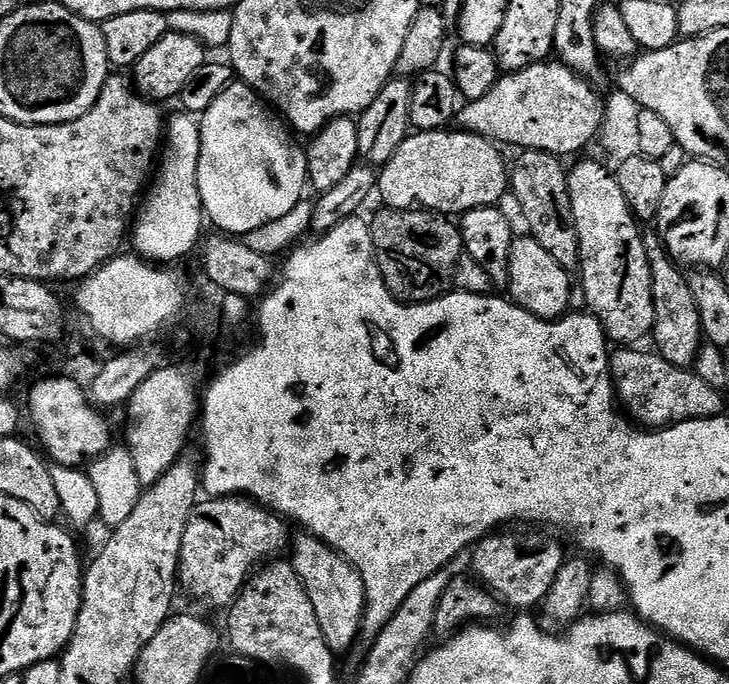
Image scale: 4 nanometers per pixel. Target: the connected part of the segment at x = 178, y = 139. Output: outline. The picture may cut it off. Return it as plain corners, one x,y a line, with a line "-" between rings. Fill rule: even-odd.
183,110
177,111
177,116
173,120
169,119
166,124
166,131
162,141
162,151
158,156
158,171
155,173
154,179
151,181
150,187
147,189
146,195
143,197
142,203
139,205
138,211
134,217
134,223
130,228
130,244
134,247
135,255
149,261
149,262
168,262
164,260
180,260
187,252
197,251
198,245
201,243
202,235
200,231
206,225
206,217
204,214
204,207
202,206
202,198
198,194
198,158
200,157
200,121
193,113
185,112

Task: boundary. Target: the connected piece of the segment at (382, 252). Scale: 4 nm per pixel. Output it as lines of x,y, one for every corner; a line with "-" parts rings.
385,207
384,212
380,212
376,217
371,217
370,220
370,242
374,246
376,251
376,265
380,267
380,273
384,279
385,286
390,290
390,294
396,300
400,301
401,304
424,304
427,300
438,300
442,296
448,295
449,292
453,291
454,285
452,282
452,275
454,274
454,266
458,262
458,258
464,252
464,243
460,237
460,229
455,223
452,224
447,215
438,212
429,212
425,209
414,207
414,208
389,208

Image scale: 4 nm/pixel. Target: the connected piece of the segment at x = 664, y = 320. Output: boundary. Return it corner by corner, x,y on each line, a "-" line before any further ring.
648,230
644,232
644,245
646,246
646,258
650,262
650,291
654,293
654,326
650,337
654,345
656,355
679,368
691,369
700,357
700,345
705,343
702,330
702,318
698,314
698,302
694,302
694,290
690,290
690,282
685,269
677,264
668,254
668,249
660,240
659,232

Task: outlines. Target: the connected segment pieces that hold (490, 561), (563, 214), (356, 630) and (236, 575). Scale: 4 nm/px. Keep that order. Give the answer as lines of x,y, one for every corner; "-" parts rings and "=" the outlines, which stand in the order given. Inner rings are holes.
524,530
521,536
515,536
508,532
505,536
501,534
489,534
473,547
473,566
471,575
479,583
483,584
488,591
497,596
505,605
516,610
532,610
532,607
543,605
546,594
550,594
550,586
554,586
554,578
558,570
562,570
566,559
564,548
552,536
543,536
540,530
=
524,150
510,168
510,196
516,199
518,207
524,211
528,223
527,235
536,239
538,246
558,262
558,266
569,270
579,269
580,247
576,233
576,220
572,217
568,173
565,161
549,152
=
300,534
290,544
290,563
302,586
306,590
306,598
314,605
314,614
318,618
318,626
322,629
322,638
326,638
326,646
330,646
333,654
348,652
356,639
361,639
364,626
364,579
362,574
342,554
338,554
326,542
317,536
=
243,495
201,499
190,510
186,534
182,534
178,584
183,595
185,592
212,608
227,609
244,589
248,577
289,547
287,527
277,513

